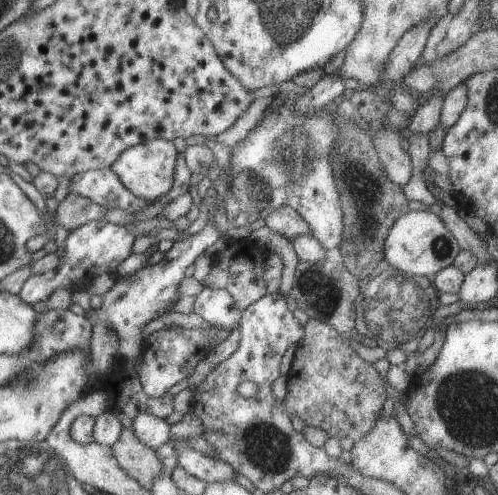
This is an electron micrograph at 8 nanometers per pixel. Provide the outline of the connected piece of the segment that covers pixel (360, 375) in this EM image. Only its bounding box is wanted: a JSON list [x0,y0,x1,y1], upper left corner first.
[283,319,387,441]

